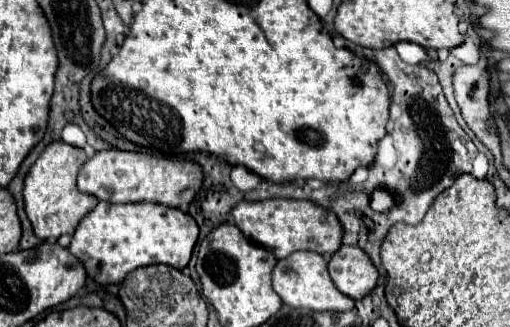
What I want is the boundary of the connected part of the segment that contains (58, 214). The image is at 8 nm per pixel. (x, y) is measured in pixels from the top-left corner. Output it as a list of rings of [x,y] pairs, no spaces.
[[[51,142],[41,156],[31,166],[29,174],[25,176],[25,188],[23,188],[23,200],[25,200],[25,212],[33,224],[33,232],[39,240],[59,238],[63,234],[73,234],[81,218],[91,212],[99,200],[95,200],[89,194],[79,194],[75,186],[75,178],[83,162],[87,160],[85,152],[79,148],[73,148],[65,142]]]

